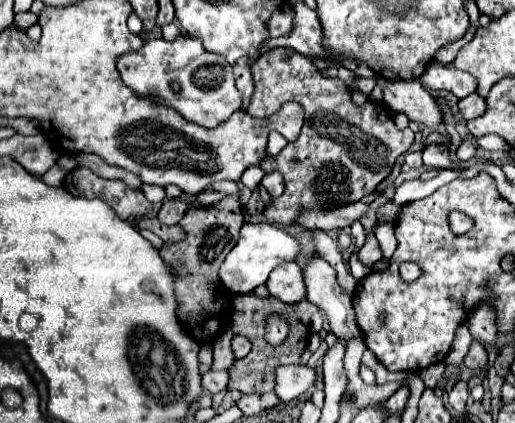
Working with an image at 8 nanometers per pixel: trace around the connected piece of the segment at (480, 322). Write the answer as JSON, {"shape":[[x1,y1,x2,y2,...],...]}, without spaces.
{"shape":[[487,302,477,304,469,316,469,330,475,340,485,346,493,346,497,338,497,324,495,324,495,308]]}

